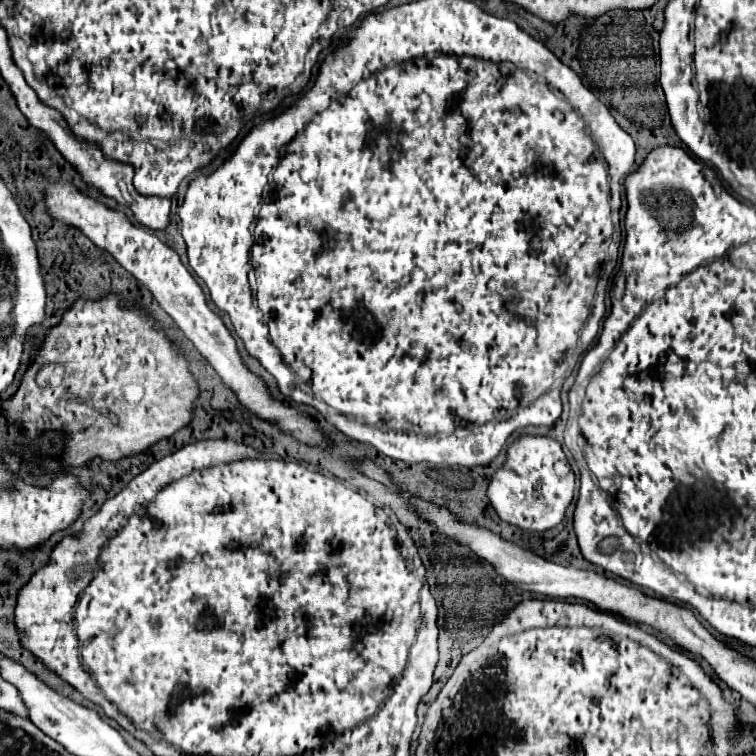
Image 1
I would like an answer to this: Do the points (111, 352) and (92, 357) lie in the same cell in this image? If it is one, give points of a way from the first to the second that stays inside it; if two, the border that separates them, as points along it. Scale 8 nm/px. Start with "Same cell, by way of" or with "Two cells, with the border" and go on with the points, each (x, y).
Same cell, by way of (97, 362)

